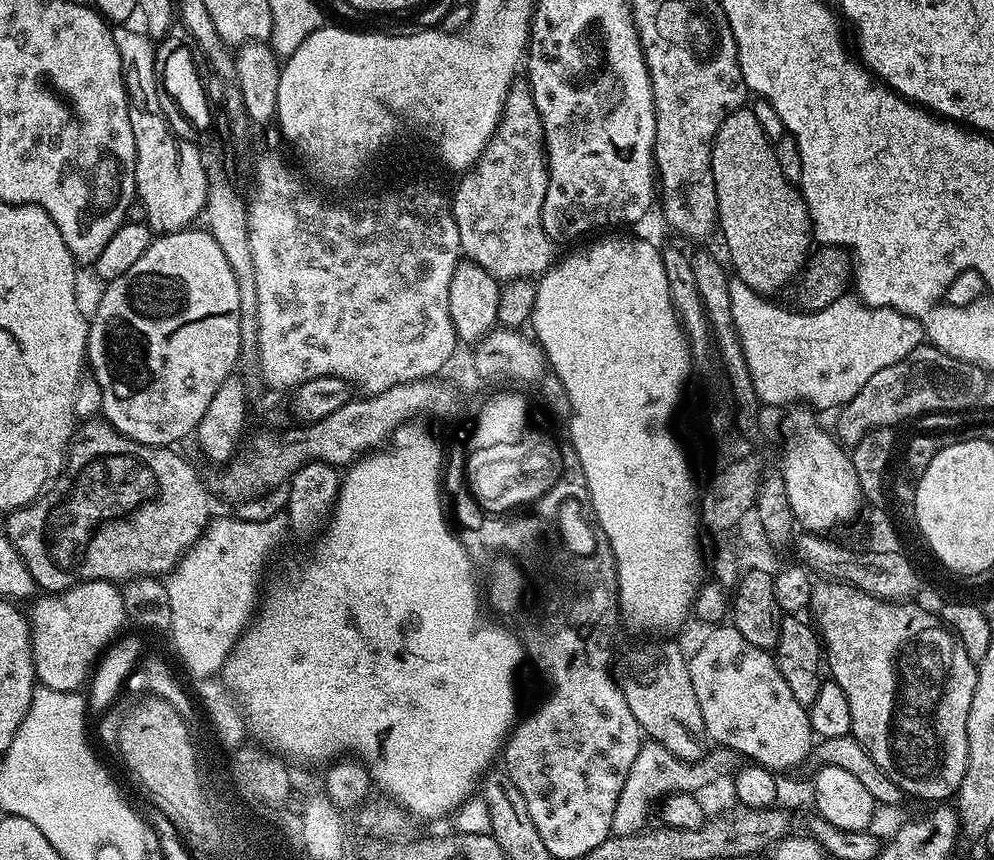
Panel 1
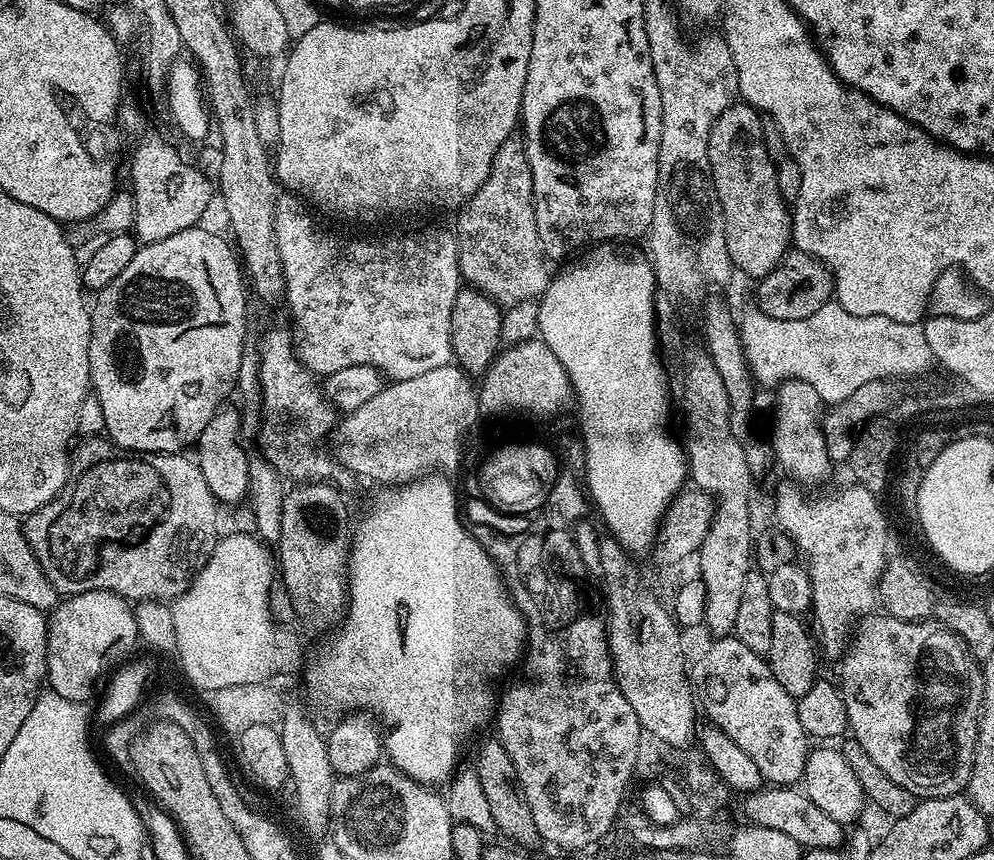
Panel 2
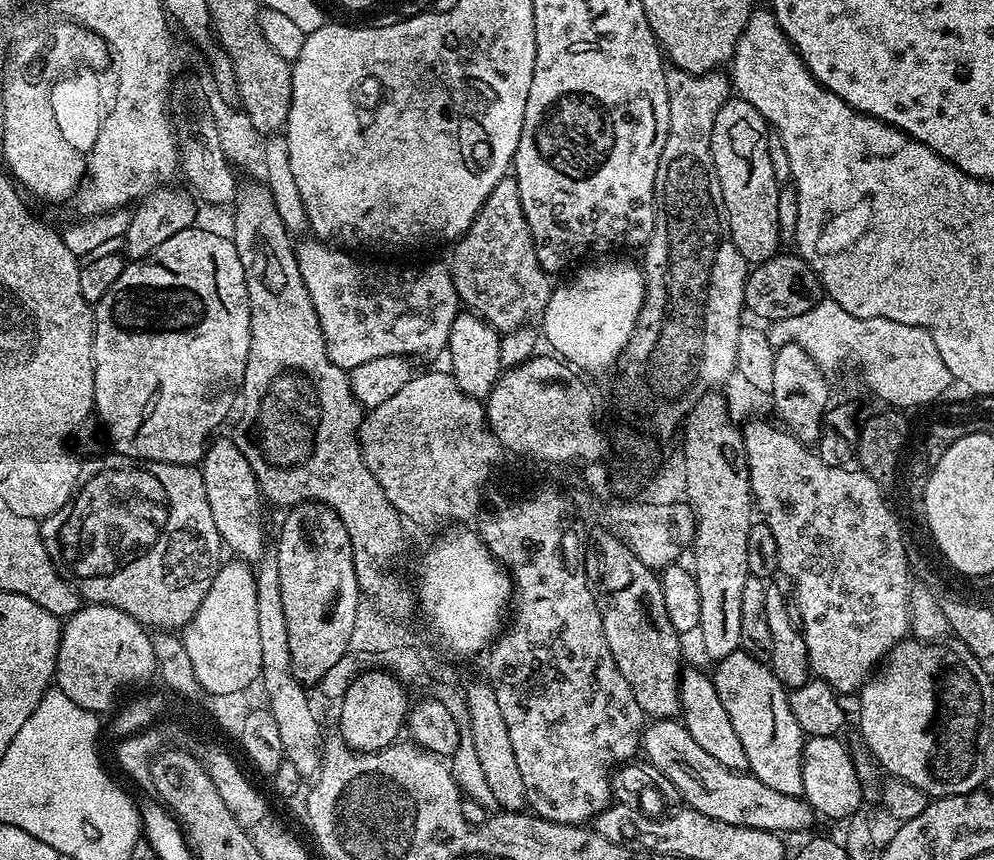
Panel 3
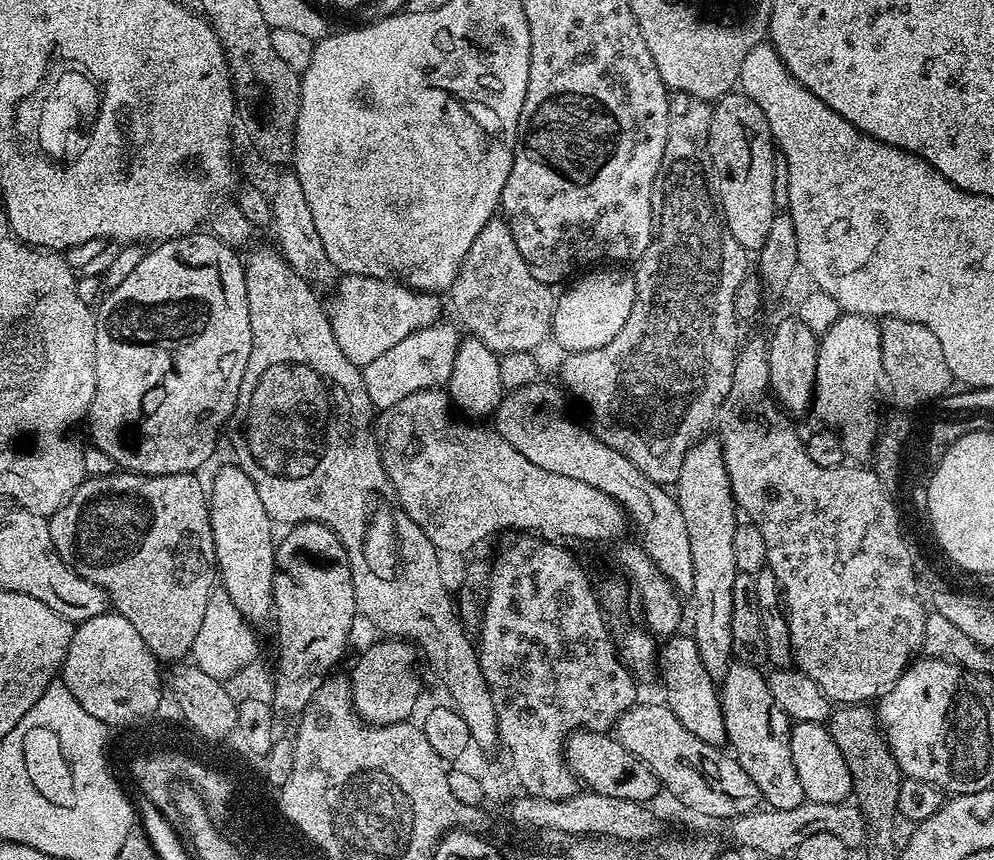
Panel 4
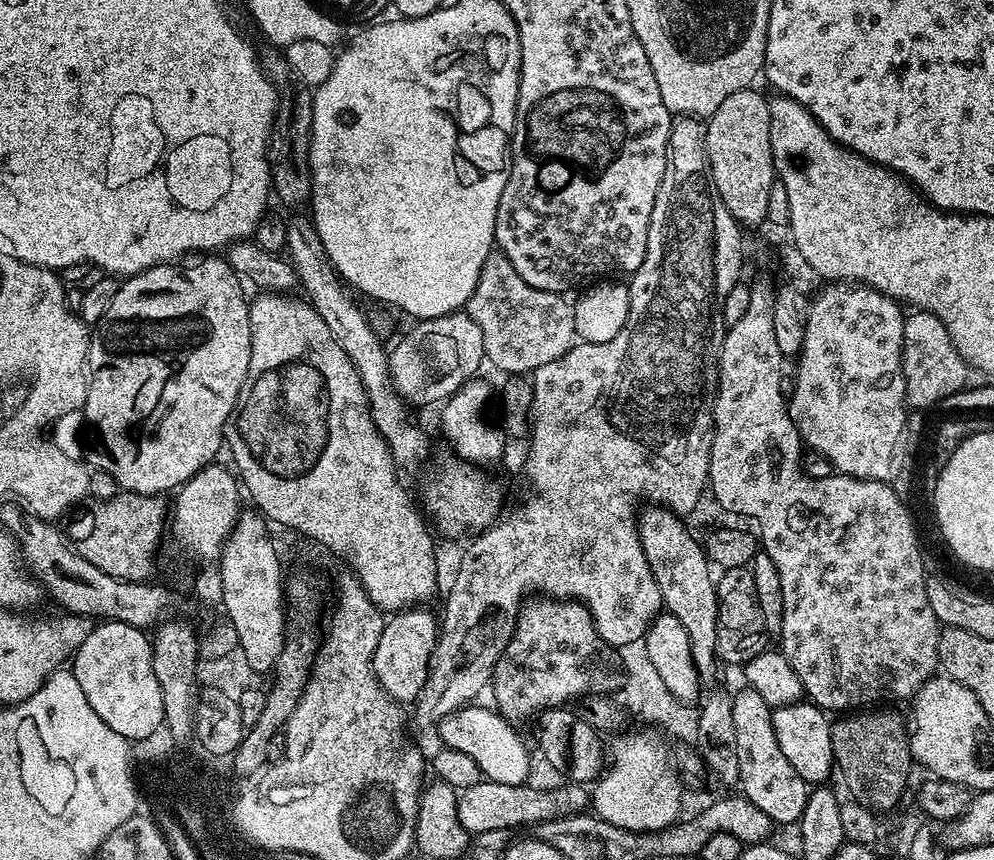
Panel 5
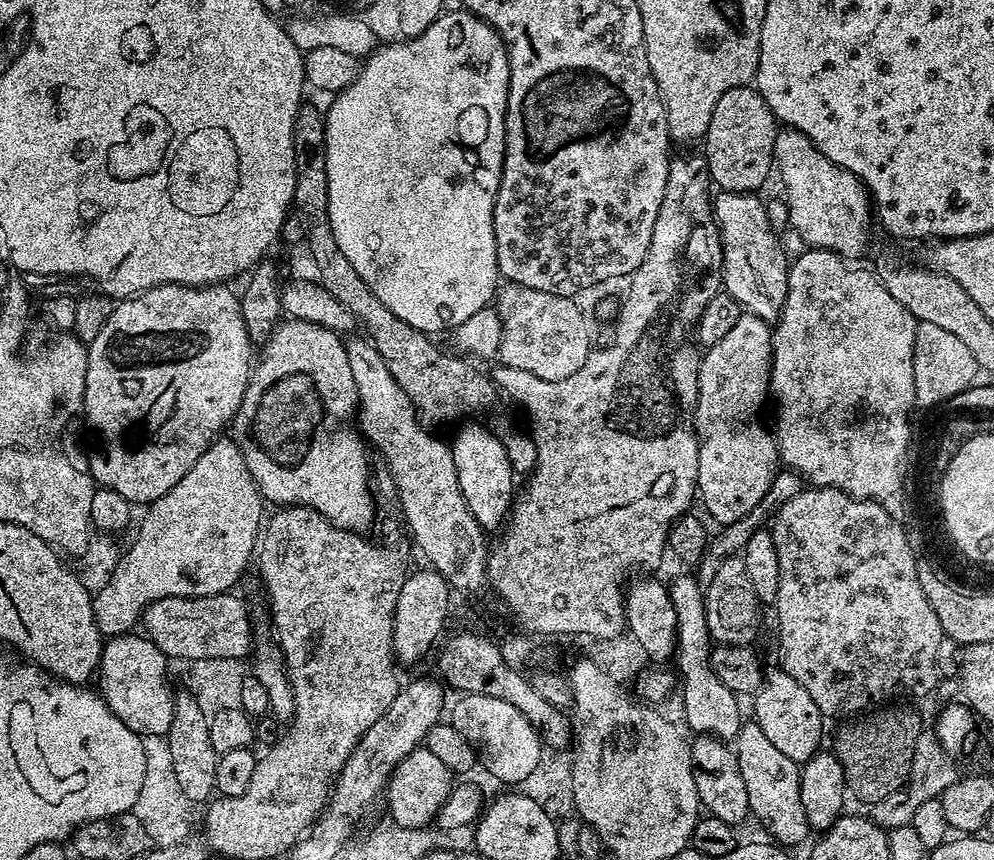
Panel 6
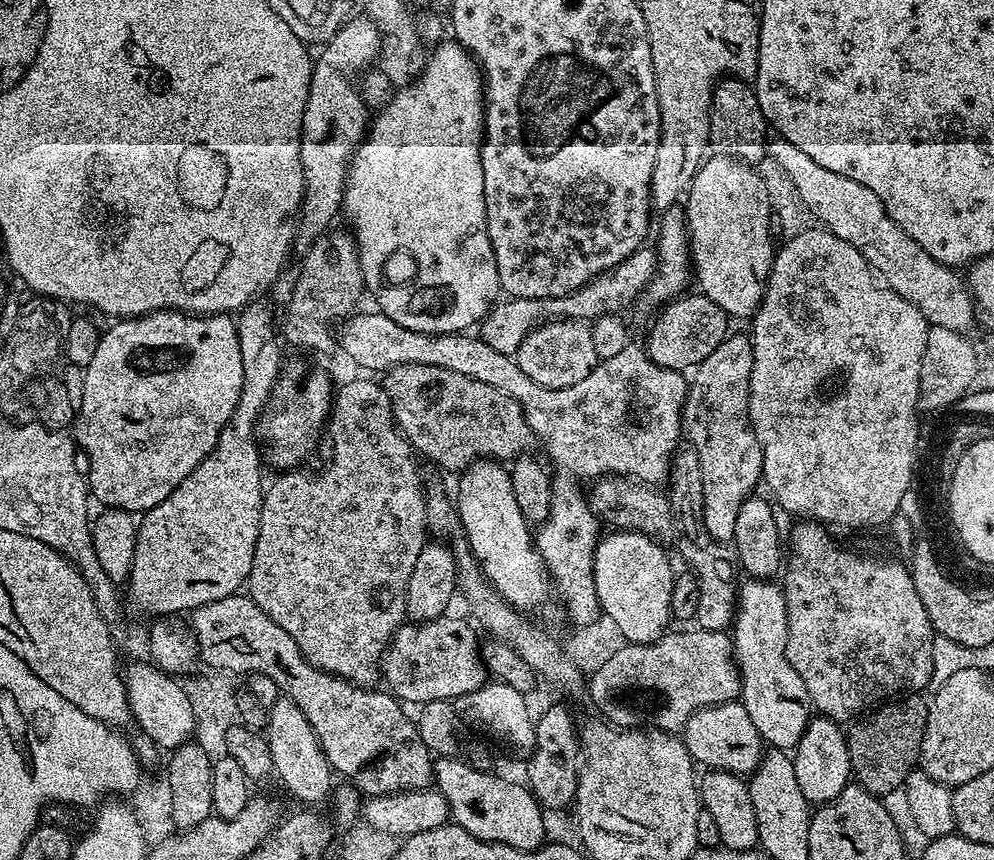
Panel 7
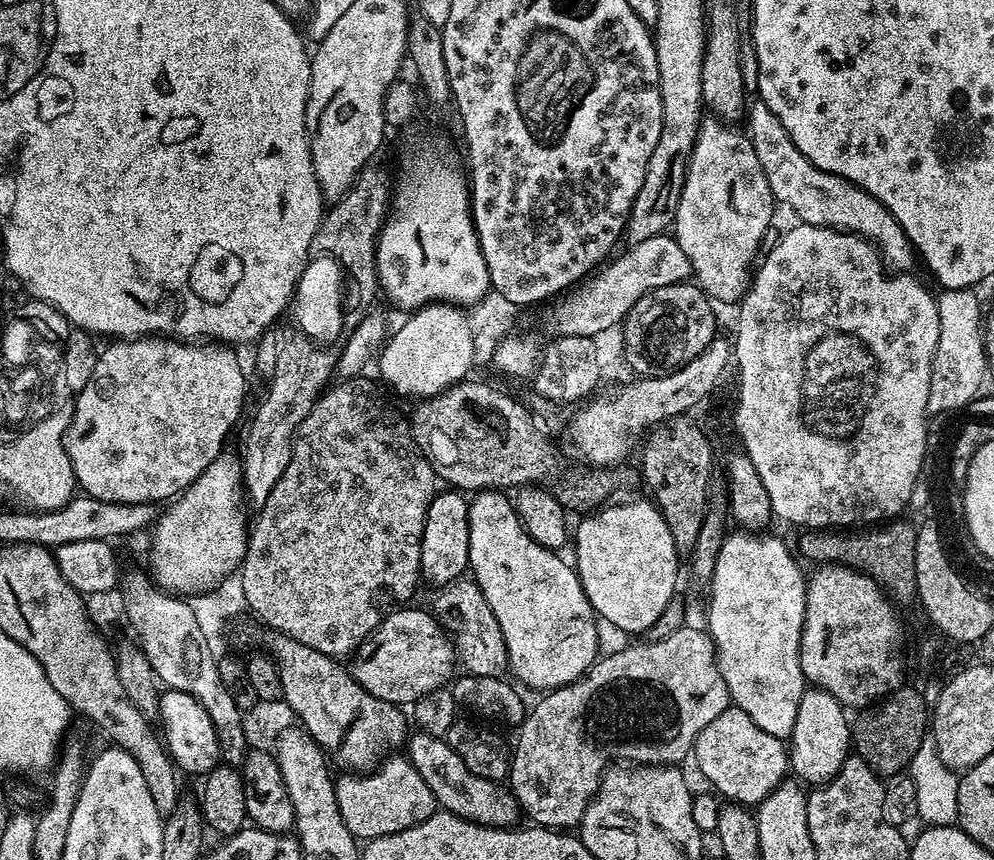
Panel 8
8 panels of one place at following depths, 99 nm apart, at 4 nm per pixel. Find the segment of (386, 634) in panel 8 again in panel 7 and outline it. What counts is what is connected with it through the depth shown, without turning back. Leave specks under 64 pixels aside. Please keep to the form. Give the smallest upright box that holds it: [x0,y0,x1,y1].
[380,615,490,706]

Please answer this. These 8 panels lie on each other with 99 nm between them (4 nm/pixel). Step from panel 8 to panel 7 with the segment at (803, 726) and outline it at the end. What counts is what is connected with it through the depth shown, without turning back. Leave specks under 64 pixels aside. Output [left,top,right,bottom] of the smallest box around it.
[792,715,853,805]

